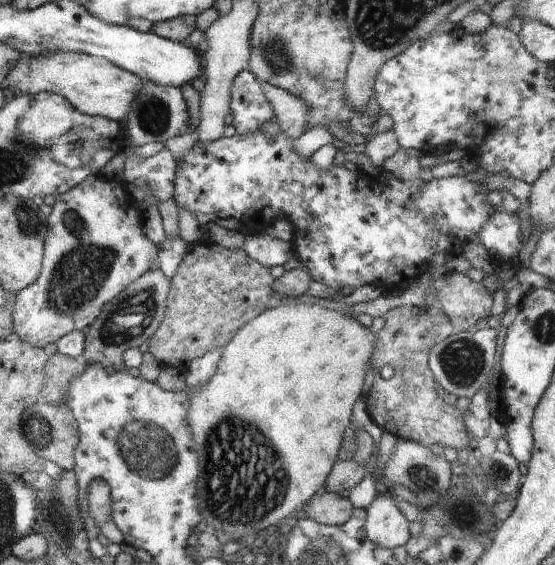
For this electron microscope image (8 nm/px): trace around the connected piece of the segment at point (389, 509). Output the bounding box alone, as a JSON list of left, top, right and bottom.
[365,495,409,549]

